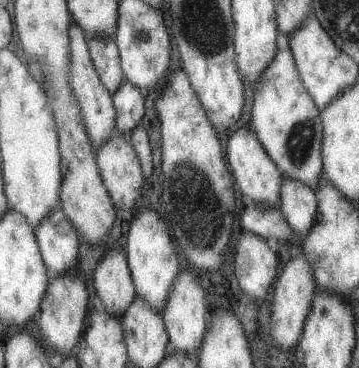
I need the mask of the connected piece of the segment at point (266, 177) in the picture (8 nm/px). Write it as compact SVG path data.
M251 125L233 131L229 138L224 141L224 146L226 161L232 171L232 177L239 185L244 198L248 201L264 203L268 209L278 209L282 173L257 139Z

